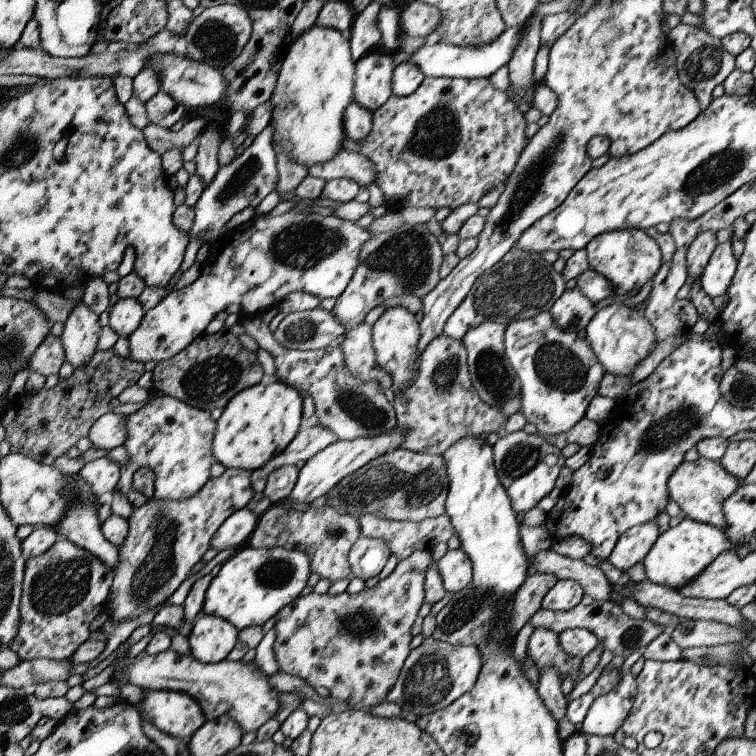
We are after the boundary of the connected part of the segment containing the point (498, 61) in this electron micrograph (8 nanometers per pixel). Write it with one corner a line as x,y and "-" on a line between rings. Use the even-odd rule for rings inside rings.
524,26
510,27
500,35
492,44
482,45
481,47
459,47
456,45
446,45
439,42
433,45
422,45
410,56
398,55
397,61
410,60
415,64
425,77
462,77
462,78
480,78
490,77
498,68
507,64
511,59
512,53
520,40

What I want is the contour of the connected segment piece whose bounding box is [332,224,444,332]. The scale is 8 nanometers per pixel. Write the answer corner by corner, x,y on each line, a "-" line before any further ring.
405,224
392,231
372,236
362,245
356,272
354,272
354,276
350,279
344,292
336,299
332,310
336,320
343,324
346,332
348,332
350,329
364,323
366,315
373,308
382,304
382,302
386,302
388,298
396,298
396,296
404,296
404,294
412,294
412,296
418,296
420,299
426,296
440,280
438,273
442,264
442,258
444,258
440,245
440,239
431,234
425,224

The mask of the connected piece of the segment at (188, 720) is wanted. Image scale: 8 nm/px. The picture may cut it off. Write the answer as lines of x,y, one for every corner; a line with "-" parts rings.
164,689
144,692
144,698
138,705
142,720
149,720
170,736
189,741
207,721
197,700
186,693

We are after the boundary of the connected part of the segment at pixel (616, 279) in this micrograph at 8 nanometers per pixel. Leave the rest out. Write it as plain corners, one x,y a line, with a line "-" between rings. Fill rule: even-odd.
618,229
617,231
605,232
590,240
585,249
589,260
589,268
604,275
613,285
615,289
614,300
617,297
628,294
628,292
632,292
635,288
641,289
648,280
652,280
655,277
655,274
664,264
658,243
648,236
647,231
642,229

